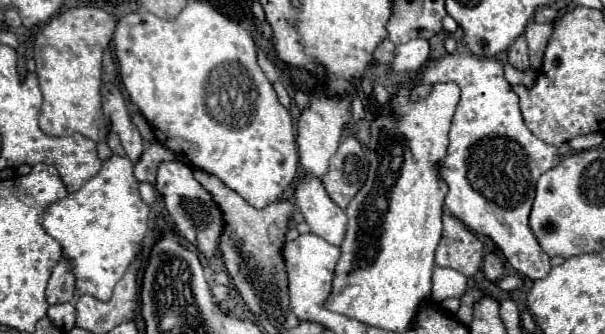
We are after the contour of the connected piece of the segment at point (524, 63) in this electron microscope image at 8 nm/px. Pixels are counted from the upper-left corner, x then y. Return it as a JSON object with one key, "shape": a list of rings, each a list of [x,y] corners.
{"shape":[[[519,35],[511,49],[507,51],[507,61],[517,69],[529,69],[529,55],[527,55],[527,43],[525,35]]]}

